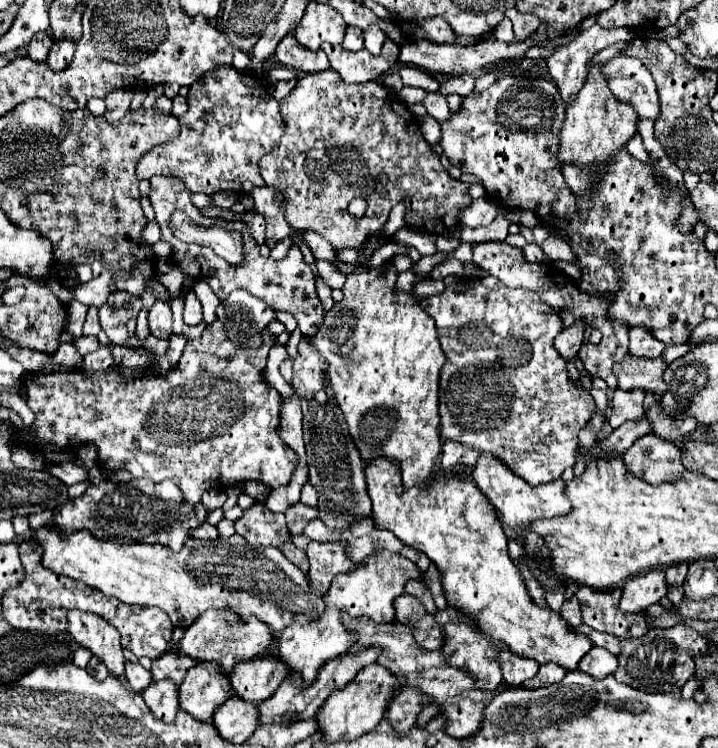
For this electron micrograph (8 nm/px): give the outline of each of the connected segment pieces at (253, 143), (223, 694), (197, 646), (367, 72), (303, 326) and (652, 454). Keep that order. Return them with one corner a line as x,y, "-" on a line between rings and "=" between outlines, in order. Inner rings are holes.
234,66
218,68
218,72
210,72
210,76
204,76
204,84
194,82
194,86
190,86
188,112
180,116
180,134
174,140
150,148
140,158
136,166
136,176
138,180
152,178
154,174
178,176
184,184
188,184
190,192
214,194
218,190
230,190
246,194
252,188
264,186
258,162
266,152
272,152
280,144
282,132
284,124
278,110
278,102
262,88
248,88
240,80
240,74
238,70
234,70
=
196,664
190,668
178,690
180,710
200,722
208,722
216,706
224,704
228,698
226,676
218,676
210,664
=
208,610
190,628
186,628
182,640
178,642
178,654
194,658
198,662
216,664
226,674
236,662
252,660
262,654
270,642
270,630
266,628
266,624
260,624
260,620
246,620
246,624
242,624
242,620
230,616
230,612
=
392,40
384,42
384,54
372,56
368,50
350,52
342,46
322,44
322,50
328,54
330,68
340,74
346,84
360,84
368,80
380,78
386,70
390,70
398,58
400,46
=
244,236
244,260
240,266
230,265
217,256
213,250
212,254
218,258
216,262
220,262
220,266
198,268
196,280
198,278
206,280
220,300
228,298
228,294
234,292
236,288
244,288
244,290
252,292
254,296
266,300
274,310
290,312
296,318
298,328
302,330
304,336
314,336
318,332
318,328
322,326
322,320
324,320
324,312
322,312
322,304
316,296
316,286
314,286
314,276
312,276
310,266
308,266
308,284
306,284
306,260
298,246
292,246
283,259
274,260
270,256
262,256
260,248
254,244
254,240
250,236
-
302,292
308,292
308,296
302,296
=
654,434
638,438
622,454
622,460
632,474
652,484
682,480
686,472
686,466
682,464
682,444
664,442

